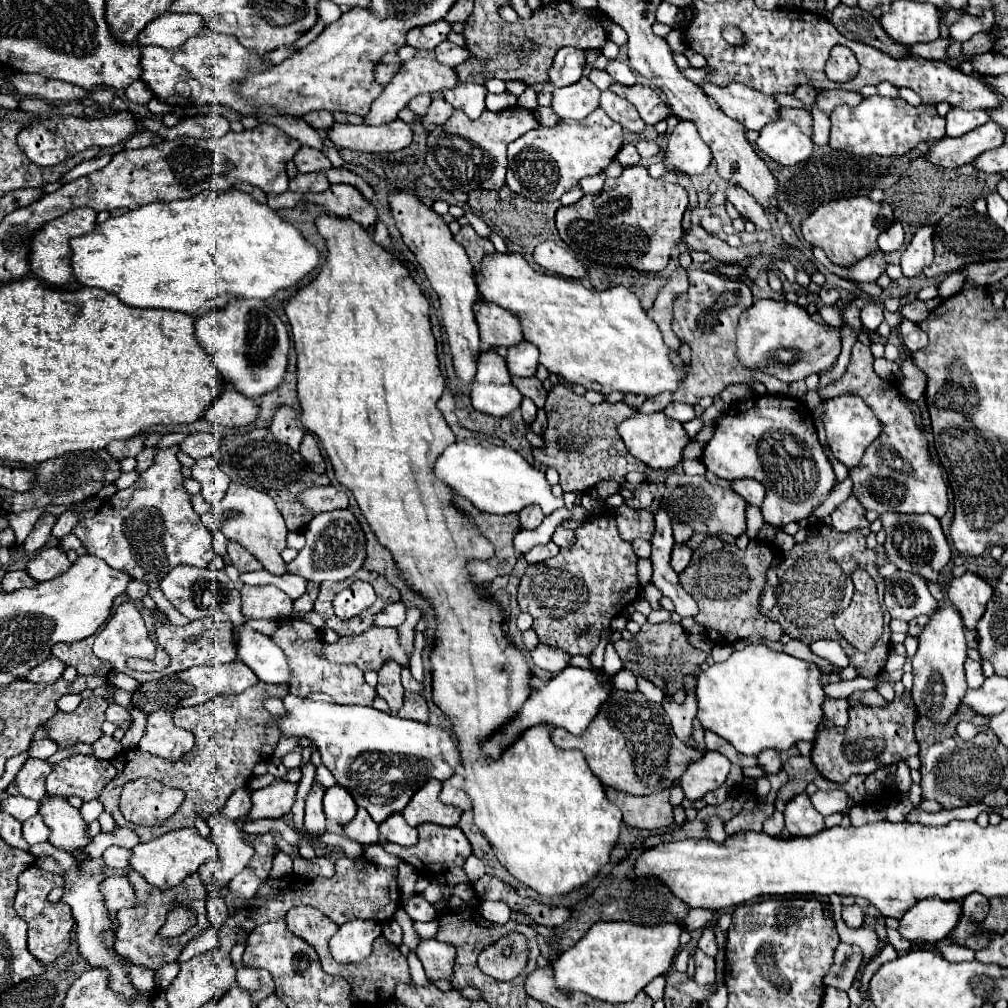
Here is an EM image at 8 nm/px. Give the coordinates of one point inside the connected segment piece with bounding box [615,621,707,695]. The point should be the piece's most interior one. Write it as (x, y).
(667, 656)

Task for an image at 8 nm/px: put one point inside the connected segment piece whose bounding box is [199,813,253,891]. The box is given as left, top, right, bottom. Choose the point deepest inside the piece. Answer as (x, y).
(233, 853)

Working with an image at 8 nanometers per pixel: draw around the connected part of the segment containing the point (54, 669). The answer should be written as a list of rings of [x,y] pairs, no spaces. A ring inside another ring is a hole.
[[[49,657],[47,661],[43,661],[41,665],[37,665],[37,667],[31,669],[27,673],[27,679],[29,681],[35,681],[35,683],[39,683],[39,681],[53,683],[53,681],[57,681],[61,677],[63,669],[65,669],[65,663],[63,661],[59,661],[57,657]]]

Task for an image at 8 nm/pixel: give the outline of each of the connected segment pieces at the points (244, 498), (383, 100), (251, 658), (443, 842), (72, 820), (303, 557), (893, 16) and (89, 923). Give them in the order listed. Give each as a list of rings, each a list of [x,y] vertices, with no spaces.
[[[231,483],[227,489],[225,499],[215,507],[213,511],[219,519],[221,519],[221,533],[225,533],[229,539],[241,543],[249,553],[253,553],[263,567],[273,573],[273,575],[285,575],[285,561],[281,559],[281,551],[287,547],[287,527],[285,521],[281,517],[281,513],[277,513],[277,505],[273,501],[273,497],[241,485],[241,483]]]
[[[413,57],[411,61],[403,63],[399,67],[399,71],[395,73],[395,77],[385,85],[383,93],[377,97],[377,101],[373,101],[371,111],[365,115],[365,123],[369,125],[383,125],[389,123],[393,119],[397,119],[397,113],[407,107],[407,103],[417,95],[417,93],[435,93],[447,87],[455,87],[457,85],[457,73],[451,67],[441,65],[435,59],[429,57]]]
[[[245,625],[237,627],[239,631],[239,647],[237,655],[241,661],[253,669],[259,681],[267,685],[289,685],[291,667],[285,653],[259,631],[253,631]]]
[[[423,823],[419,827],[419,843],[413,847],[401,847],[397,843],[383,843],[383,847],[387,853],[411,863],[419,875],[443,875],[451,867],[463,867],[465,859],[473,853],[471,843],[459,827],[441,827],[435,823]]]
[[[47,795],[39,803],[39,815],[51,827],[49,843],[71,855],[77,855],[81,847],[89,843],[85,835],[87,823],[79,817],[79,811],[67,803],[65,797]]]
[[[335,509],[329,513],[319,513],[305,529],[307,545],[299,551],[299,555],[287,565],[289,573],[301,575],[307,581],[343,581],[351,577],[365,563],[365,533],[357,521],[357,517],[349,509]]]
[[[893,1],[891,11],[881,17],[881,25],[891,39],[903,45],[939,39],[937,9],[917,1]]]
[[[67,871],[65,875],[65,887],[69,889],[65,895],[63,895],[63,903],[67,903],[73,911],[73,917],[77,921],[77,941],[79,941],[79,951],[83,953],[83,957],[95,965],[95,967],[103,967],[109,971],[109,979],[111,979],[111,985],[115,991],[123,993],[125,999],[131,999],[133,997],[133,985],[127,977],[127,969],[123,963],[119,963],[117,959],[113,959],[105,945],[101,943],[101,931],[103,929],[109,929],[111,927],[111,919],[109,919],[109,913],[105,909],[105,903],[103,903],[103,897],[99,893],[99,883],[103,881],[105,877],[103,875],[95,875],[95,877],[81,877],[77,871]]]

